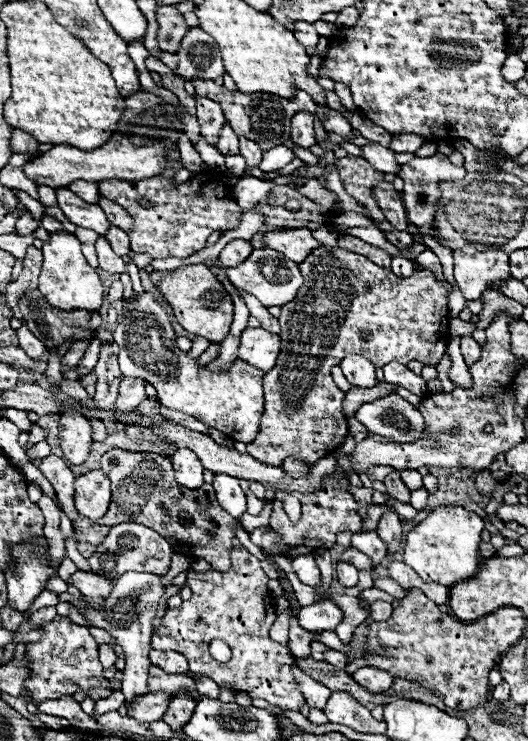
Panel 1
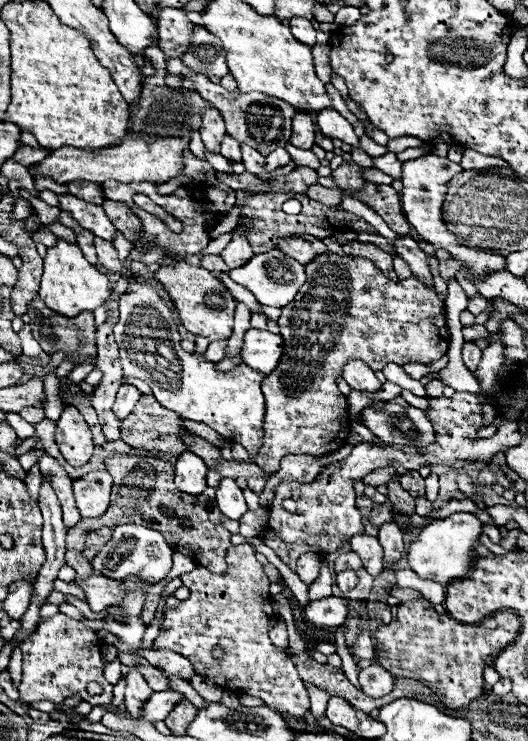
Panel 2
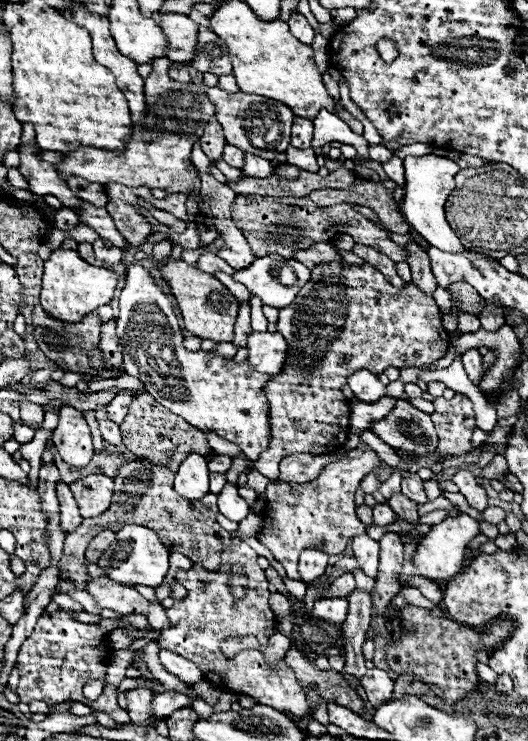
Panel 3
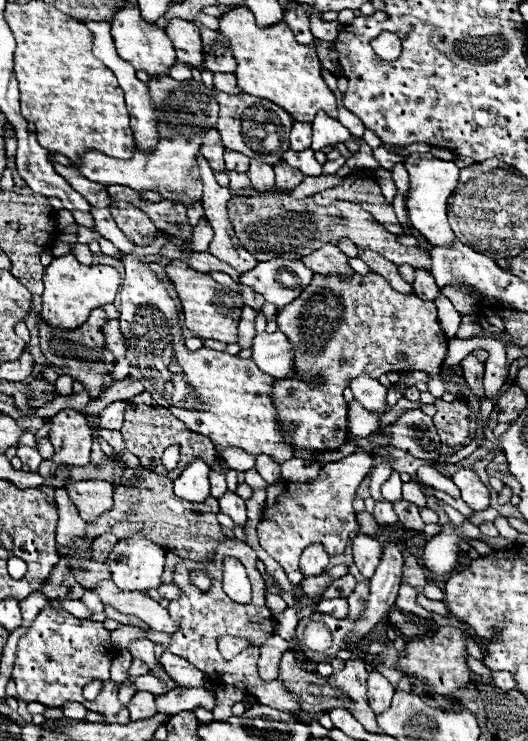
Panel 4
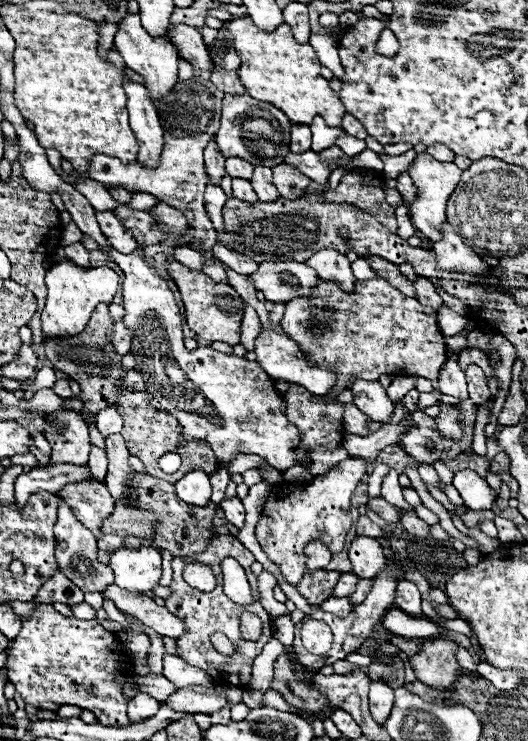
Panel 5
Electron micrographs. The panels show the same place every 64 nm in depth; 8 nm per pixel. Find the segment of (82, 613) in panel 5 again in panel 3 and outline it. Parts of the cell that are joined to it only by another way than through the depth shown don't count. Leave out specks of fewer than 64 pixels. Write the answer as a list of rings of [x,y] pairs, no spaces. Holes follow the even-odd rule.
[[[54,594],[52,600],[54,600],[60,608],[64,608],[64,610],[70,610],[70,612],[84,612],[84,608],[82,608],[76,600],[72,600],[68,594]]]

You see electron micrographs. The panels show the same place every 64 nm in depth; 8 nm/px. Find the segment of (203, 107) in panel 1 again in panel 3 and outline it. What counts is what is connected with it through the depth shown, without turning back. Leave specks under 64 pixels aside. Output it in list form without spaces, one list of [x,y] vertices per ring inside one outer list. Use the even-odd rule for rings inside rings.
[[[210,120],[206,124],[206,130],[204,130],[204,136],[200,138],[200,146],[204,150],[204,154],[210,158],[210,162],[218,162],[222,160],[222,148],[224,148],[224,132],[220,128],[220,124],[214,120]]]

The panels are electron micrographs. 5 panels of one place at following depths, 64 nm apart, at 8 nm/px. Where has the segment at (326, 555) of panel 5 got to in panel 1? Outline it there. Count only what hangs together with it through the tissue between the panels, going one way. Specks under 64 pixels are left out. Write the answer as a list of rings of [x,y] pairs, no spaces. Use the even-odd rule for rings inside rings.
[[[306,554],[296,556],[296,560],[292,560],[292,568],[304,584],[308,584],[308,586],[320,584],[320,570],[316,566],[314,556],[306,556]]]

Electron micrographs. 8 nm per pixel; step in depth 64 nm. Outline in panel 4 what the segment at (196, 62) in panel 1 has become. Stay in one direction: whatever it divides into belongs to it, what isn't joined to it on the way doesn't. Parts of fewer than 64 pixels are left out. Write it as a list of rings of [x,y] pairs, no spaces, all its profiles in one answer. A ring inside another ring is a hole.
[[[202,24],[200,26],[200,34],[202,34],[202,48],[204,48],[204,70],[210,72],[236,72],[236,60],[232,58],[232,50],[230,50],[230,40],[226,36],[222,36],[218,30],[210,30]]]

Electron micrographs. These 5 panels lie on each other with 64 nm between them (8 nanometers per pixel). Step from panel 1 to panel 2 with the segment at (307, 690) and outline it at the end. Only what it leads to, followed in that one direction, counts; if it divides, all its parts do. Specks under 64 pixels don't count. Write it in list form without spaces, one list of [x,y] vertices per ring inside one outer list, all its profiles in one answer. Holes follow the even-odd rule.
[[[306,686],[308,694],[310,694],[310,712],[314,718],[322,718],[326,716],[326,702],[328,702],[328,696],[324,694],[324,690],[320,688],[310,688]]]

